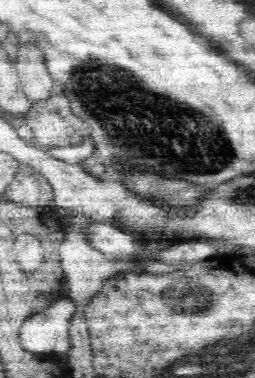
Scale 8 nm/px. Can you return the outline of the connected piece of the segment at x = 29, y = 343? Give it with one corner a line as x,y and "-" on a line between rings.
62,297
41,313
33,314
20,328
22,347
33,353
66,353
70,346
68,324
74,316
74,301

